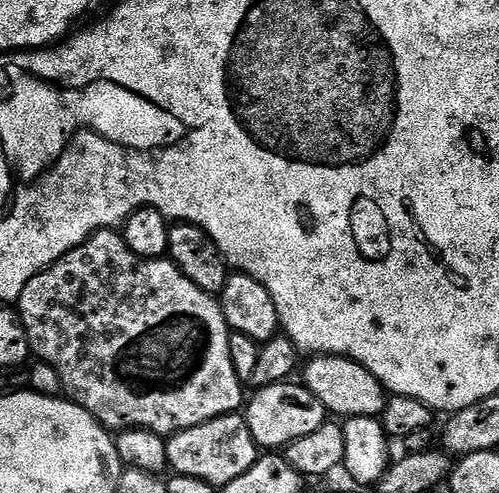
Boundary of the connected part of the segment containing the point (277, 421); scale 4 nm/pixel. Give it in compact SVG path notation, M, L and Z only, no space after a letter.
M288 381L260 387L255 396L245 403L245 418L249 425L249 433L253 433L256 443L263 449L286 449L293 441L301 441L301 437L309 437L309 433L317 433L321 425L328 422L329 413L313 393L299 381Z

